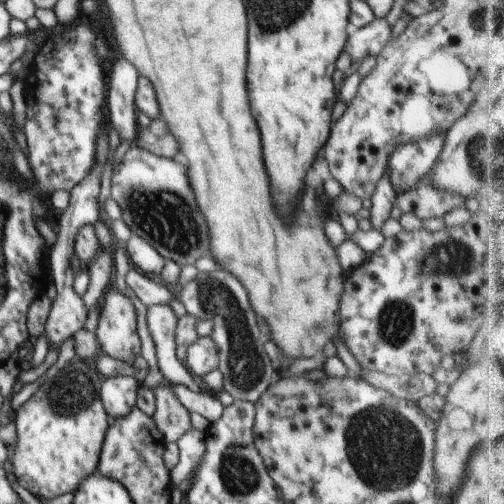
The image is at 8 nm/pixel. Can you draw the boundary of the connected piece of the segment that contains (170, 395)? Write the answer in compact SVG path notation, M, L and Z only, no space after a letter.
M160 385L155 388L156 410L152 416L164 435L166 442L180 440L188 430L193 428L192 414L176 396L172 387Z

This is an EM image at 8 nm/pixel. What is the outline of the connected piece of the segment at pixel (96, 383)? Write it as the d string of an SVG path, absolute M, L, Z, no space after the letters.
M75 358L56 376L45 381L15 412L13 421L17 432L17 447L10 461L20 486L29 490L34 496L52 500L68 492L74 493L84 479L98 472L100 453L112 421L101 399L102 379L96 368L89 366L83 359Z

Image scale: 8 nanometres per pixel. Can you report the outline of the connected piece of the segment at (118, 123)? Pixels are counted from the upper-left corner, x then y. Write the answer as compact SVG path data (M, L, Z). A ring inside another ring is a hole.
M122 56L116 58L114 74L108 74L106 102L110 104L109 118L111 126L118 132L121 142L126 140L131 146L136 144L136 114L134 114L134 94L138 72L136 68L124 60Z

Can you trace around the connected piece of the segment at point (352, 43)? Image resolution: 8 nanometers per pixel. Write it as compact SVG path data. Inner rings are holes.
M377 17L370 24L359 29L350 29L350 35L345 44L345 52L355 61L361 62L367 56L376 56L392 37L392 27L385 17Z

